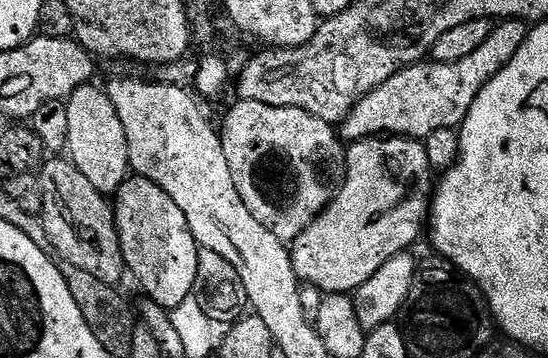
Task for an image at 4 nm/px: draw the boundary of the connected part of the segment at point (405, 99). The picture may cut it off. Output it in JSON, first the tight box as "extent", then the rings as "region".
{"extent":[341,18,528,142],"region":[[[514,18],[504,20],[496,27],[489,42],[473,50],[469,58],[461,58],[452,64],[420,62],[401,69],[393,78],[389,78],[389,82],[359,100],[341,125],[342,139],[354,142],[383,138],[388,134],[427,138],[423,136],[443,132],[446,128],[458,129],[484,86],[514,58],[517,50],[521,50],[528,31],[524,21]]]}

